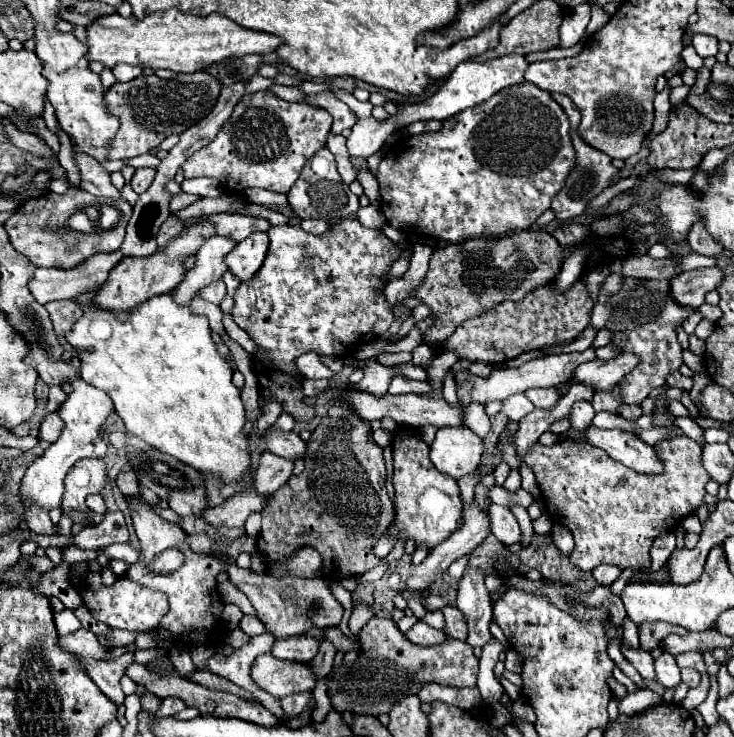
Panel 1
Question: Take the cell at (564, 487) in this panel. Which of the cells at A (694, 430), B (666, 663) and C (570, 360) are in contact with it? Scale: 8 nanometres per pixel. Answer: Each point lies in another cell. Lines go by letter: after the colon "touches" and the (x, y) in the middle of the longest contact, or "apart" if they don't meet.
A: touches (692, 440)
B: apart
C: apart

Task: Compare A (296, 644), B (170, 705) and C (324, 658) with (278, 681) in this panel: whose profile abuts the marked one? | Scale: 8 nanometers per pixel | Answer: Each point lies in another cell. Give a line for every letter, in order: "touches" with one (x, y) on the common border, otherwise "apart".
A: touches (288, 660)
B: apart
C: touches (312, 671)

